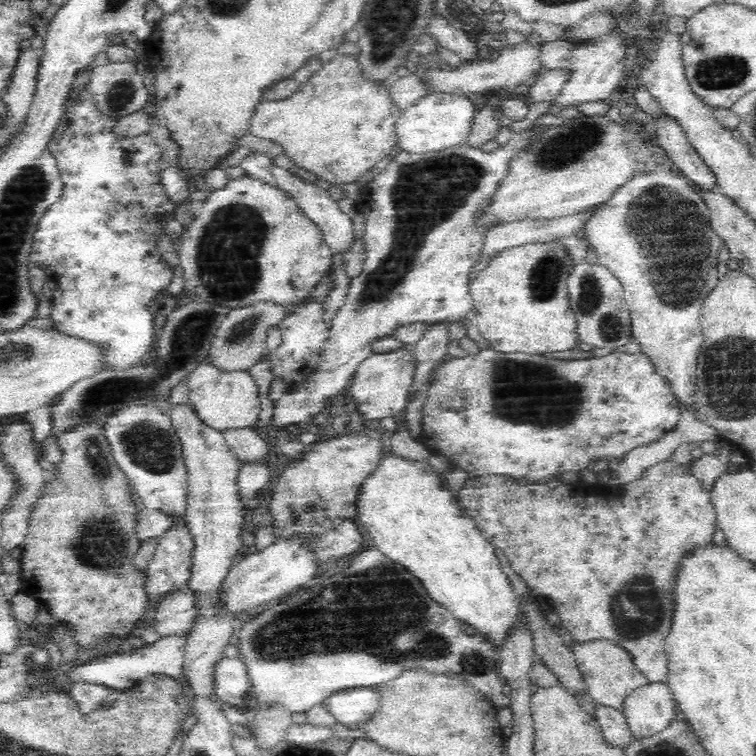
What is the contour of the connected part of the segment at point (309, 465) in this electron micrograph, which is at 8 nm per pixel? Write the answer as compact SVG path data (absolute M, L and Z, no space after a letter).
M365 423L360 434L351 434L342 430L336 434L338 438L330 438L326 442L316 442L309 446L302 459L285 462L285 466L274 475L272 481L273 499L270 508L275 522L284 529L281 538L288 538L292 532L313 532L321 539L317 550L319 561L340 560L342 556L354 554L363 544L363 536L356 530L354 521L357 516L357 499L362 483L378 468L387 450L382 442L382 428L377 423Z

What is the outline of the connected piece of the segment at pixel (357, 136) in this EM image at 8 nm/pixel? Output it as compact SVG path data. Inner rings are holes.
M338 53L329 62L323 65L323 67L316 73L308 82L300 84L297 91L290 96L290 98L279 101L262 101L256 108L255 113L251 116L251 126L249 132L256 138L266 138L277 142L282 146L282 153L286 154L292 161L294 166L306 169L308 172L312 172L314 176L317 176L320 180L326 180L328 186L335 184L347 184L358 180L362 174L366 174L373 166L376 166L378 162L390 154L390 150L397 144L398 135L396 134L397 122L401 117L401 110L392 103L390 95L386 89L378 88L378 85L372 83L372 81L360 81L358 80L358 65L355 64L355 55Z

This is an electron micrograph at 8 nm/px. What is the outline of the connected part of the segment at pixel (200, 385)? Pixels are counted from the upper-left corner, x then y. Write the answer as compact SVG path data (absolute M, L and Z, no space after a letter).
M203 360L200 362L200 368L194 370L187 381L190 389L188 404L192 405L199 421L208 429L224 434L228 430L242 430L257 423L261 402L257 397L255 382L249 373L220 374Z

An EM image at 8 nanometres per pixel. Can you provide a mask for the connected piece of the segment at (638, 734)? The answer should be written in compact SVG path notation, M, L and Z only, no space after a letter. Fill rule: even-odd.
M655 682L633 690L624 700L622 711L632 738L640 739L664 730L675 707L668 685Z

